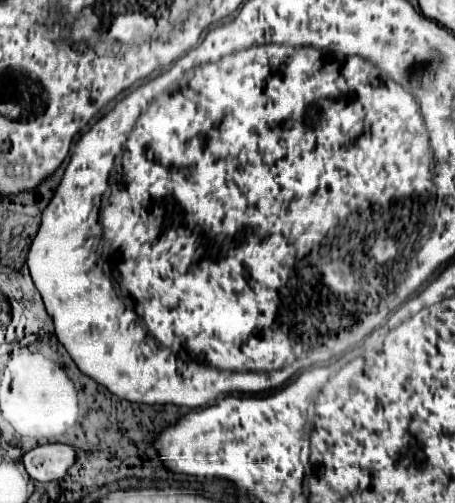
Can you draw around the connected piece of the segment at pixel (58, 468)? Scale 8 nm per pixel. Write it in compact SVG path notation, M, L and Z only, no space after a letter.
M47 443L39 445L23 455L25 471L35 481L53 481L61 479L67 469L75 463L75 451L63 443Z

